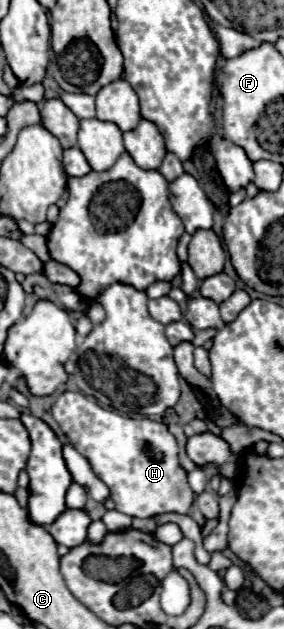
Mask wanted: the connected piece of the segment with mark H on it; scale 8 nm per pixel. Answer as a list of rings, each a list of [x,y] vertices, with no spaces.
[[[64,392],[54,402],[52,414],[68,442],[90,460],[94,474],[110,488],[116,510],[134,518],[152,518],[164,512],[188,512],[194,492],[178,462],[176,438],[168,432],[166,424],[150,418],[134,420],[120,416],[114,409],[100,408],[82,392]]]

